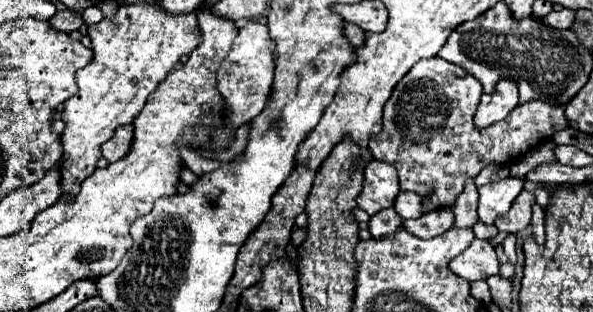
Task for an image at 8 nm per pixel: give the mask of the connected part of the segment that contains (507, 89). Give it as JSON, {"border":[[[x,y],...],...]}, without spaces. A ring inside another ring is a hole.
{"border":[[[501,79],[497,83],[497,91],[491,95],[481,95],[477,115],[475,115],[475,127],[481,131],[501,119],[505,119],[515,107],[517,107],[519,95],[517,85],[511,79]]]}

